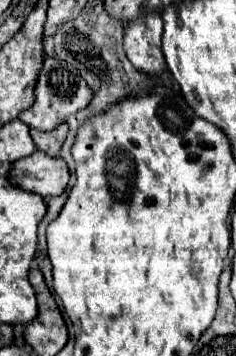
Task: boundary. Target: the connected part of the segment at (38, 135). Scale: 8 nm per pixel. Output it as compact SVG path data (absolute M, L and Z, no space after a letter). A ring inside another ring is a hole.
M61 124L53 132L37 132L37 130L31 130L31 138L33 138L35 146L39 150L43 150L45 154L59 156L61 146L63 146L63 142L67 138L67 132L69 132L69 126L67 124Z

